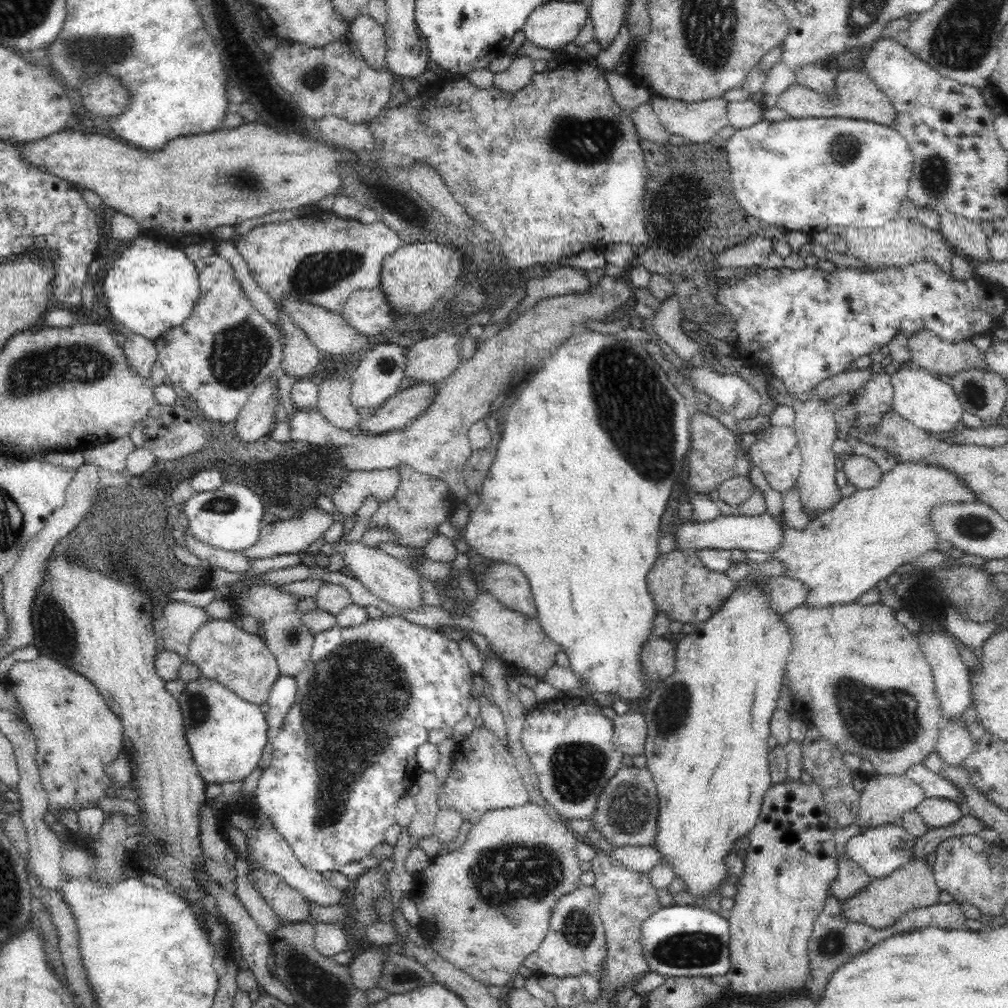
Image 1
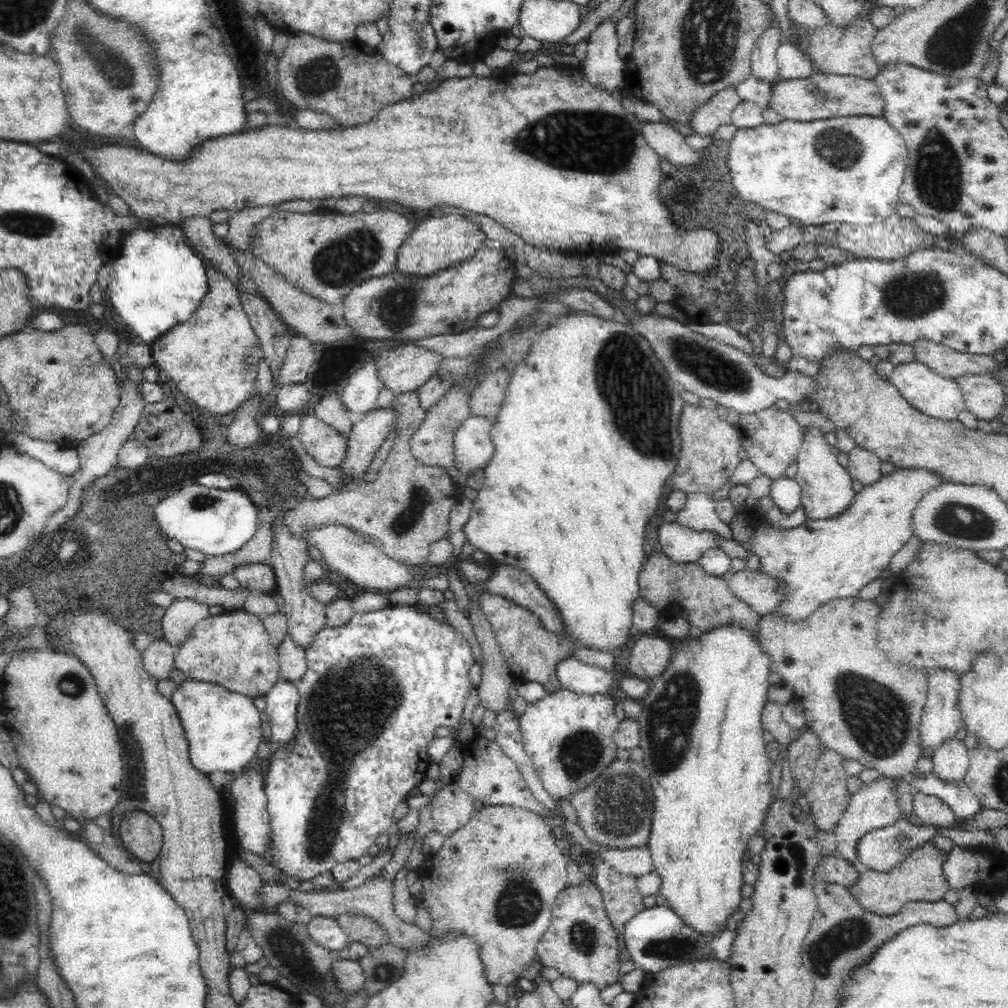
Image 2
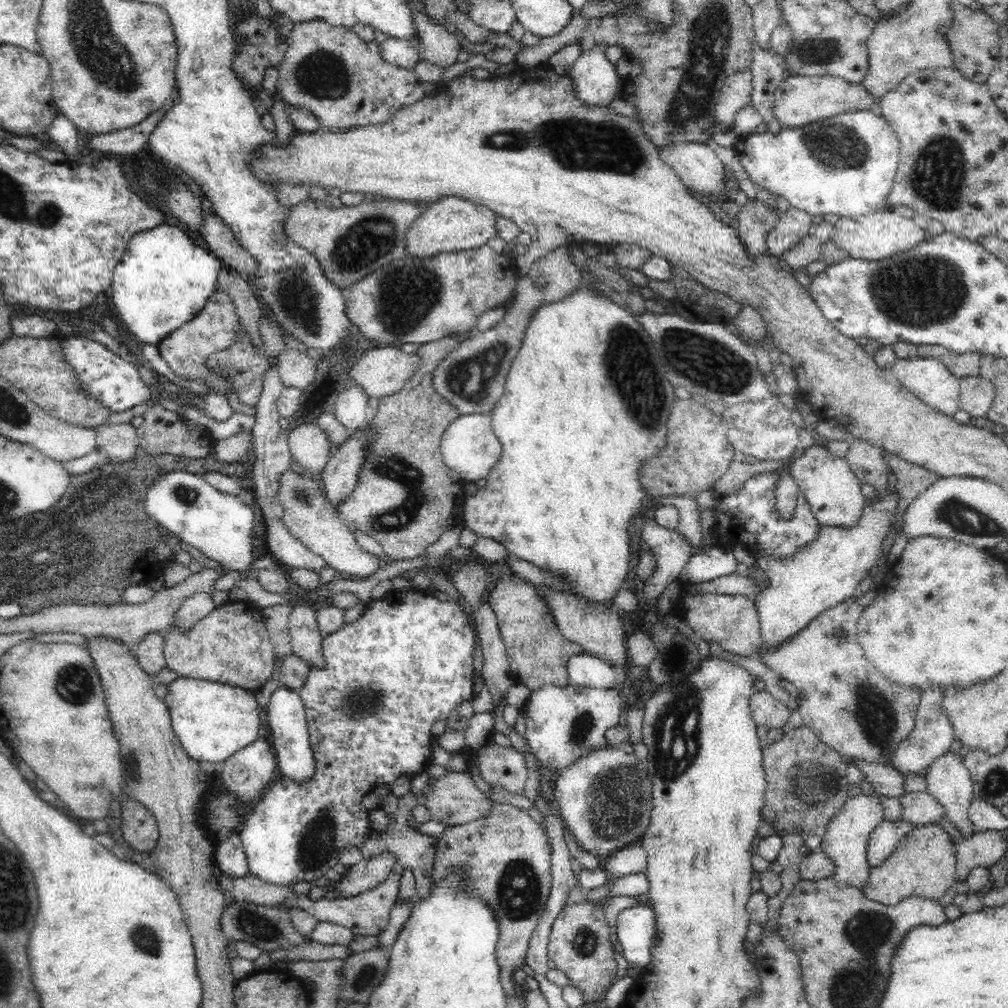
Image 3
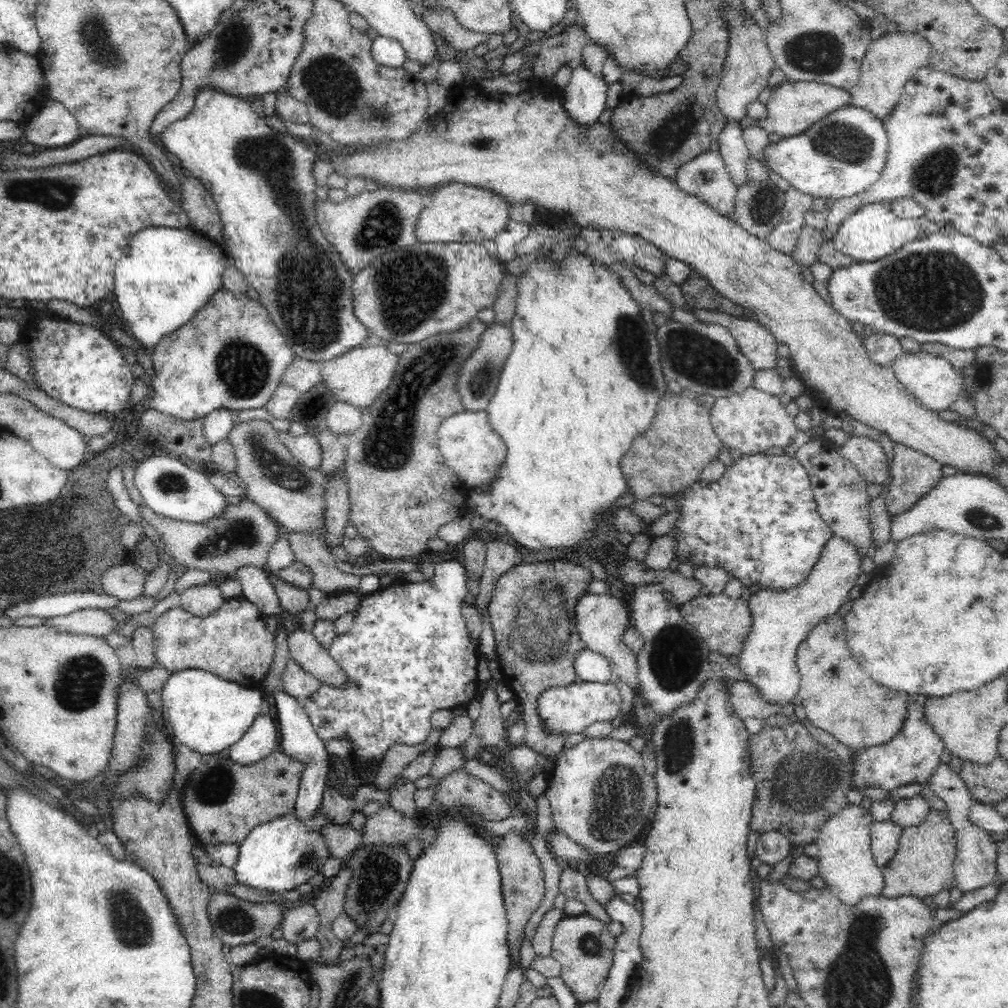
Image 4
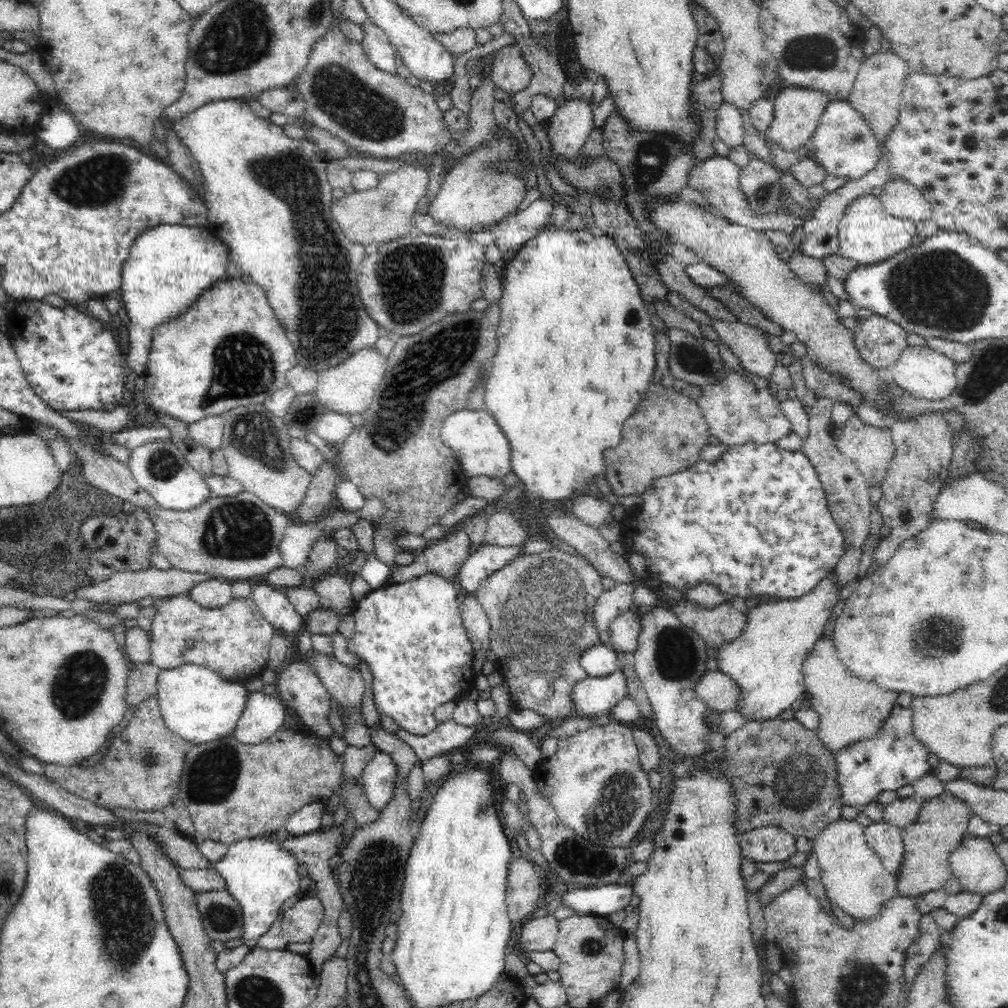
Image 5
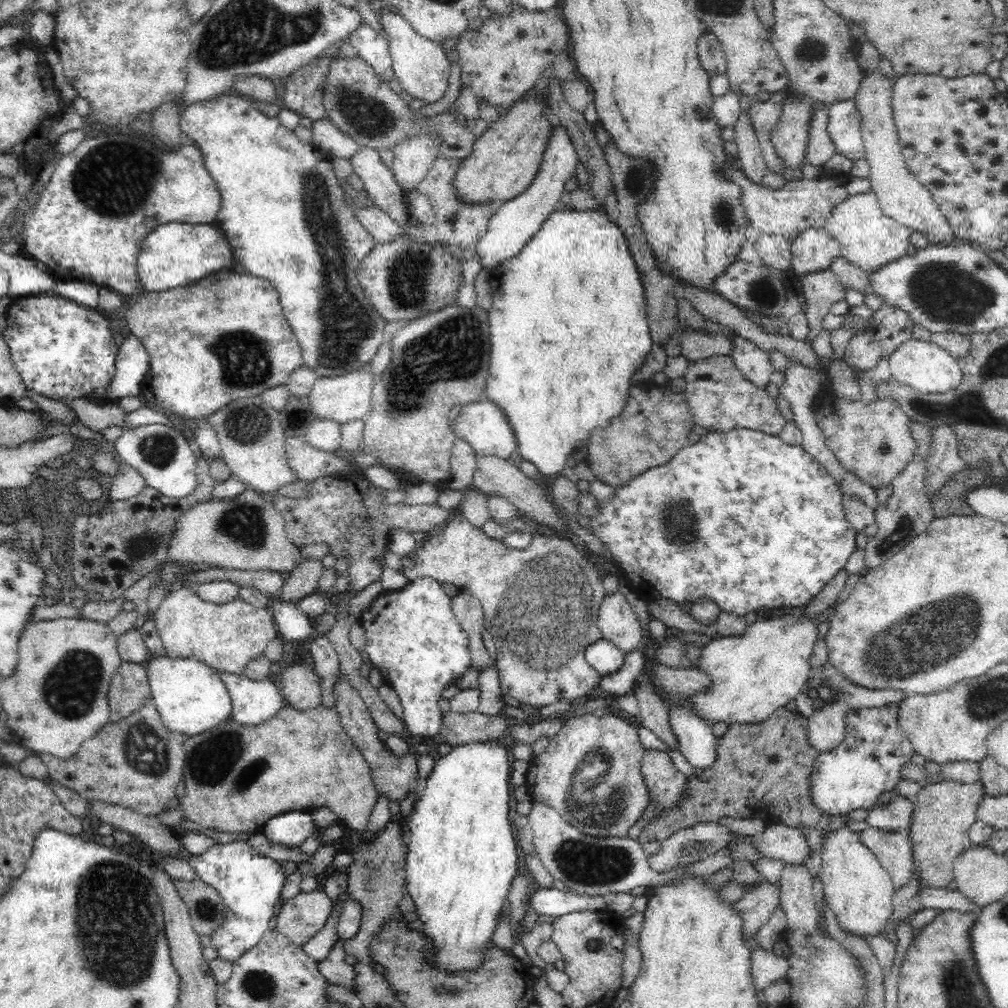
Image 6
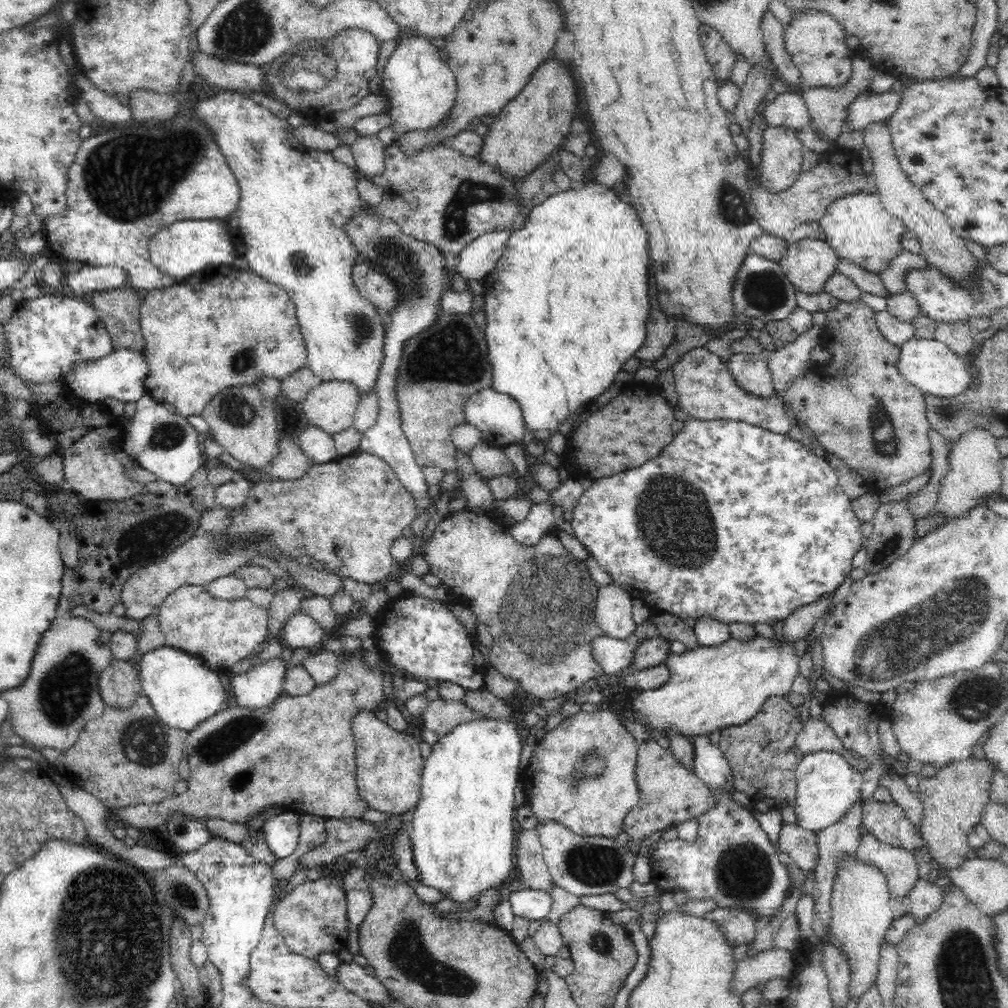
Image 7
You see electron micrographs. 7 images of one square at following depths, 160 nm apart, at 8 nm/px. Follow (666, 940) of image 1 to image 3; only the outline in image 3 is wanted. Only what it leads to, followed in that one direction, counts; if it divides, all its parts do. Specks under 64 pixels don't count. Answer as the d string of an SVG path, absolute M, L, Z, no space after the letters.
M639 904L621 910L617 915L616 930L620 955L630 965L644 968L652 964L651 948L659 943L655 912Z

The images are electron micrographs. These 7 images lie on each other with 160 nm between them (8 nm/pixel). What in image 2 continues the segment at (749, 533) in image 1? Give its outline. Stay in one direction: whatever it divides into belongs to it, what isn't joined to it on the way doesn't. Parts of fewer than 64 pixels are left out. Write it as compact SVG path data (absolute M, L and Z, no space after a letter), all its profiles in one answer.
M678 522L661 524L658 534L663 553L678 563L697 560L707 550L719 547L720 540L728 539L713 530L698 532Z

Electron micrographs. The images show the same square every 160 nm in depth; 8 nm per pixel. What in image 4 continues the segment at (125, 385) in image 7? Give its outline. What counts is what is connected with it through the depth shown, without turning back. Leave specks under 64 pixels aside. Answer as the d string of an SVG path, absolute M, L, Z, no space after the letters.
M164 226L146 228L139 231L130 240L126 252L118 260L114 268L114 288L118 306L126 328L134 335L134 340L142 347L154 348L162 338L166 338L172 331L178 330L193 318L213 294L221 289L222 274L228 265L228 256L212 240L193 228L169 228Z

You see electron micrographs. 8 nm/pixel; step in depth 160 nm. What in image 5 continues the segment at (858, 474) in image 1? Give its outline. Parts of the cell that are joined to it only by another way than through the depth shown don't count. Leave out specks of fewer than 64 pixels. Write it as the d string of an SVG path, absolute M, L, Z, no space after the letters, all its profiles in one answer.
M852 415L845 423L843 429L832 427L831 435L837 449L846 458L854 461L858 470L864 475L869 487L881 487L881 483L886 476L888 465L892 456L894 456L894 443L890 439L890 429L876 429L870 425L864 424L860 417Z

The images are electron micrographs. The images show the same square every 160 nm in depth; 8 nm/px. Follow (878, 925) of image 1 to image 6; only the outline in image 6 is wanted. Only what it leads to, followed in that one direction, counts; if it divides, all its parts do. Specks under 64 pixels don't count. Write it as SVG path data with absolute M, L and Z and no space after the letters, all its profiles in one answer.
M945 781L922 787L913 803L911 823L906 830L912 849L912 874L918 875L918 890L926 887L946 889L954 878L954 859L972 845L969 829L975 822L976 810L984 794L980 782L962 784Z

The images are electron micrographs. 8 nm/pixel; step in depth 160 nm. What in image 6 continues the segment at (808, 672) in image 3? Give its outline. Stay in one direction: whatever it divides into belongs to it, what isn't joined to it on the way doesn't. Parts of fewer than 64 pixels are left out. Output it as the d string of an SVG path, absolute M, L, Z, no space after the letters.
M829 661L820 665L818 670L822 681L820 686L829 688L834 694L833 698L822 705L822 708L815 710L812 718L807 719L807 737L810 745L817 753L829 752L842 744L842 741L846 738L846 724L848 724L850 714L858 714L860 710L878 710L886 705L901 702L906 697L902 690L868 689L853 684L839 670L836 670Z

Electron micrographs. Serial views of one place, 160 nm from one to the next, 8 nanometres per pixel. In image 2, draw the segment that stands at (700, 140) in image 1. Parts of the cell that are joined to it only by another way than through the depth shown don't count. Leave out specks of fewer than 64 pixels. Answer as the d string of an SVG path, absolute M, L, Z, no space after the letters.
M726 87L696 108L686 123L692 133L712 136L722 125L731 123L732 112L741 101L734 87Z

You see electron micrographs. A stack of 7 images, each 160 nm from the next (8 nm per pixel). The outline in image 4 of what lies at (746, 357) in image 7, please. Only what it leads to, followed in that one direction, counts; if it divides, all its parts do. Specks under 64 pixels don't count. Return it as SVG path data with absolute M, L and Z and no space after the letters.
M694 310L692 312L700 322L721 324L734 336L738 349L751 362L754 370L774 368L776 366L779 343L774 335L755 318L739 318L722 311Z

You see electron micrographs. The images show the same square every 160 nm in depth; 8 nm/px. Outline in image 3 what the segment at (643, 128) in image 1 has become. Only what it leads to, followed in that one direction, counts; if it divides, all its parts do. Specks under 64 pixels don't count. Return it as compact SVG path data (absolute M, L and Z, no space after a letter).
M676 142L676 144L670 144L670 146L666 146L662 150L658 150L659 157L663 159L663 161L671 166L674 169L675 175L679 178L679 181L687 188L691 188L691 190L695 190L698 194L714 194L714 196L718 196L720 192L722 192L722 186L724 186L724 170L722 169L722 161L718 158L718 155L712 150L712 148L708 147L708 145L702 142Z

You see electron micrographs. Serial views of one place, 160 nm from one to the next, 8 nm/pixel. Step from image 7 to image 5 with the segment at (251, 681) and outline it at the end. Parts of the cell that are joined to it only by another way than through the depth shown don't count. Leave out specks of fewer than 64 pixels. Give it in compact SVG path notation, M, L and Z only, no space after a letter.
M262 692L249 694L248 704L240 716L233 737L244 746L258 746L284 727L286 710L278 696L272 698Z

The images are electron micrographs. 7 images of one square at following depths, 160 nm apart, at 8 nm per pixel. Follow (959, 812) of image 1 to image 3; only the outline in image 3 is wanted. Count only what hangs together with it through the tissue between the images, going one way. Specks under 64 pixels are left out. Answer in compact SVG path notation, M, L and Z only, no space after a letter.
M909 792L899 798L902 804L902 819L916 826L926 826L928 824L938 824L939 821L946 819L944 807L928 792Z

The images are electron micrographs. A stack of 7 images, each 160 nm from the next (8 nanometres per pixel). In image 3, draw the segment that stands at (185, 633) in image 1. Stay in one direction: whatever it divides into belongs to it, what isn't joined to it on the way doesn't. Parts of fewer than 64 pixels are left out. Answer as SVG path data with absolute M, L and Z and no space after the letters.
M197 592L189 596L176 610L173 626L176 631L190 630L216 606L209 593Z

